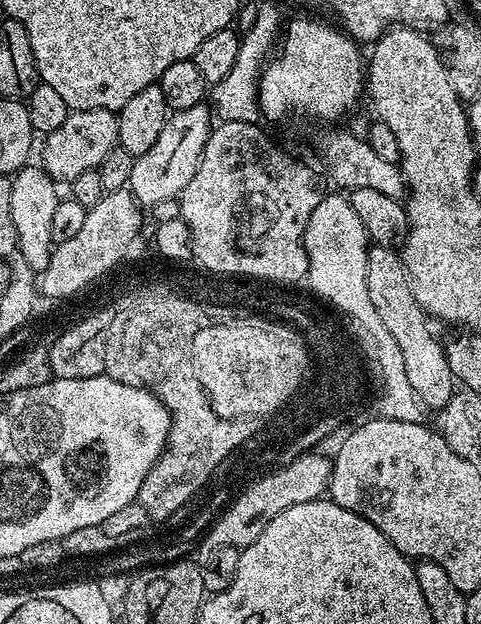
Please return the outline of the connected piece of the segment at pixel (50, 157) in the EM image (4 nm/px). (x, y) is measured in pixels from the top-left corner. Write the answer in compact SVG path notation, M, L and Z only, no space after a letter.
M109 110L68 111L65 122L61 122L57 130L46 133L42 168L57 182L70 182L81 174L96 171L105 154L109 154L109 150L116 148L119 143L118 121L118 115Z

